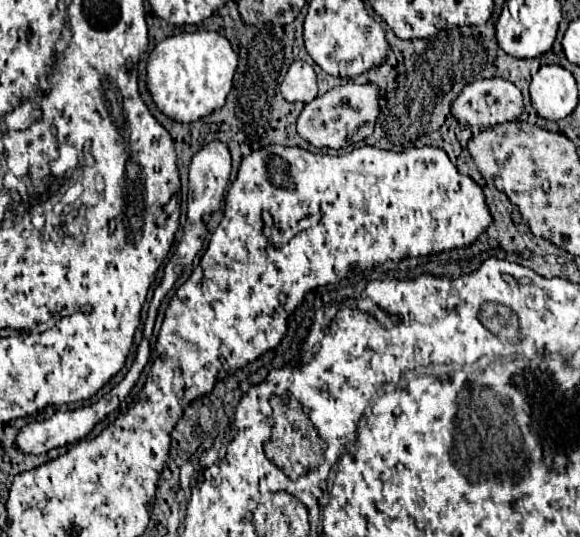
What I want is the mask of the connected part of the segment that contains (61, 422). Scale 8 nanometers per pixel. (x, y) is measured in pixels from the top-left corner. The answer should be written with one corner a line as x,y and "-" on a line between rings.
164,273
162,283
156,287
154,297
152,297
152,303
150,303
150,311
148,311
148,321
146,321
146,325
144,325
144,339
142,339
142,343
138,345
136,361
134,361
134,365
130,367
130,371
126,373
126,377
124,377
110,393
106,393
102,399
98,399
94,405
78,407
78,409
72,409
72,411
58,411
58,413
54,413
54,415
52,415
50,419
46,419
46,421
36,421
36,423
30,423
30,425
26,425
24,429
20,429
20,433
18,433
18,447
20,447
24,453
36,453
36,455
38,455
38,453
48,453
50,449
56,449
56,447
72,445
72,443
84,439
84,437
94,429
96,423
100,423
106,415
110,415
114,409
118,409
120,401
126,399
126,395
130,393
130,389
136,385
136,381
138,381
138,377
140,377
144,365
148,363
152,327
154,327
160,303
162,303
162,299
166,297
168,291
172,289
174,283
176,283
176,273

